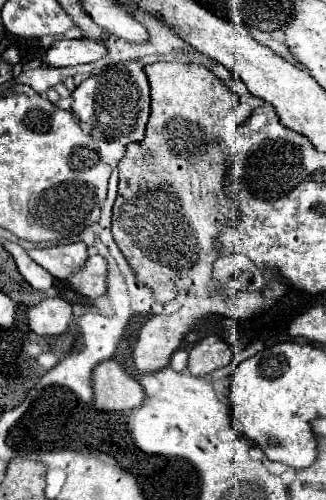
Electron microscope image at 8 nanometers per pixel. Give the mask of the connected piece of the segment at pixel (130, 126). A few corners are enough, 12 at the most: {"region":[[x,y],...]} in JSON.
{"region":[[130,60],[92,74],[72,112],[94,138],[140,142],[150,86]]}

